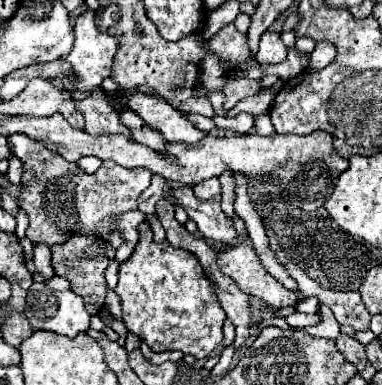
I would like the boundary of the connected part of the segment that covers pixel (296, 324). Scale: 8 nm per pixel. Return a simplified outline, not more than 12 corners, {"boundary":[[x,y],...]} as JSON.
{"boundary":[[290,314],[284,318],[292,328],[316,326],[320,314]]}

